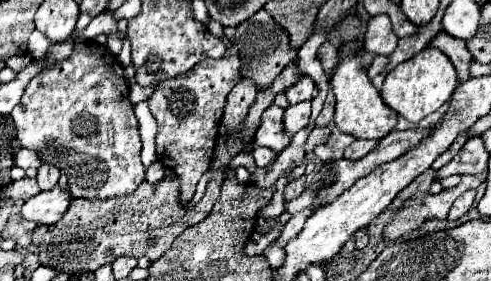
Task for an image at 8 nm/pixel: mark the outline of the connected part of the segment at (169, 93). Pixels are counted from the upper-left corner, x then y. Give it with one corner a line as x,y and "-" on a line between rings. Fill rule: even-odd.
237,55
201,61
189,73
161,81
147,101
159,125
157,159
179,177
183,207
191,201
201,175
211,167
225,99
229,91
241,81
239,69
241,61

